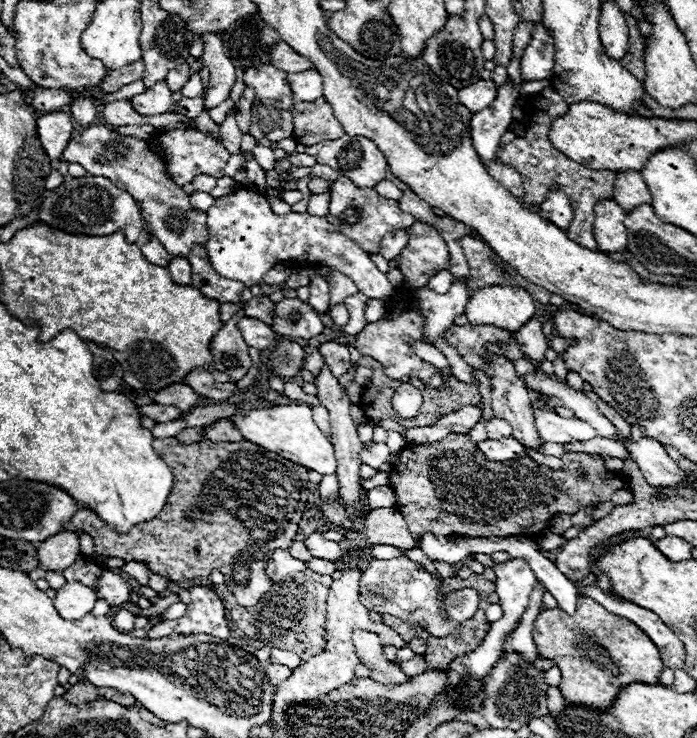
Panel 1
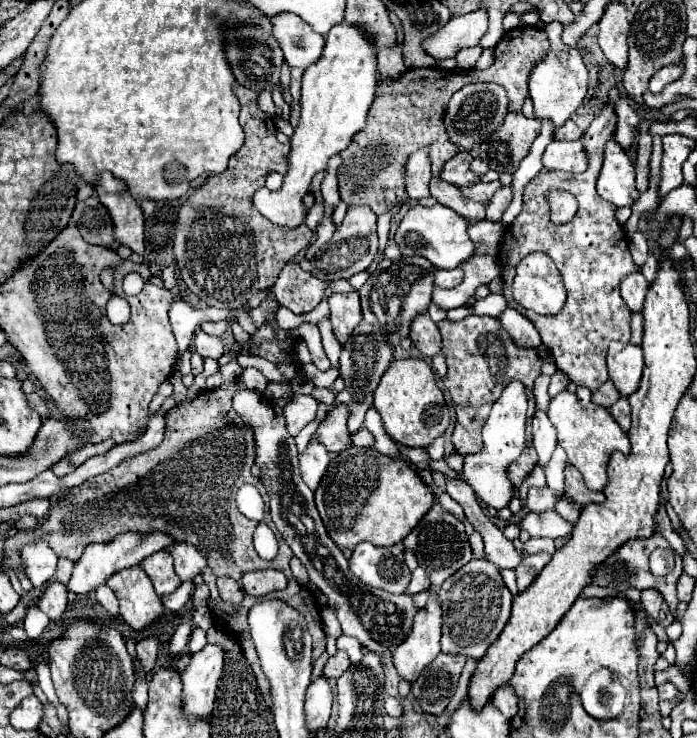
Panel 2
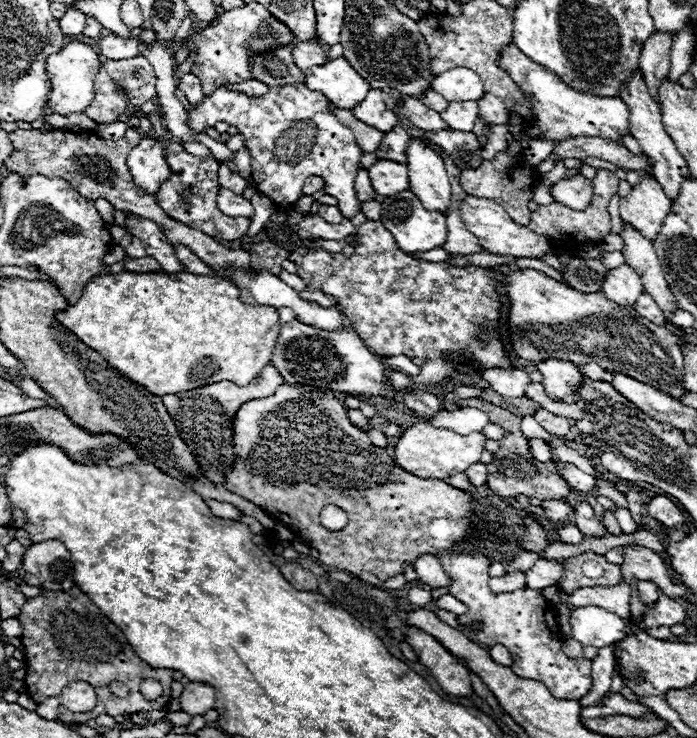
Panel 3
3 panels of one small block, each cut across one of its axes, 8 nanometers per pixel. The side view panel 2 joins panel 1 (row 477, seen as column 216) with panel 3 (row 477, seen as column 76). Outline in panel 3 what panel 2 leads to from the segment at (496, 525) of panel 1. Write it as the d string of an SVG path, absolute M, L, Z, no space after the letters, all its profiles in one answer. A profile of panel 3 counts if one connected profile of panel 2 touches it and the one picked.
M450 392L445 397L446 402L450 404L458 404L458 406L470 406L470 408L478 408L482 412L488 414L490 422L496 422L500 424L506 434L502 440L498 440L500 448L498 452L494 452L494 460L492 464L488 464L488 478L486 478L486 484L488 488L500 496L500 498L516 498L520 494L528 496L528 498L538 498L538 500L552 500L552 498L568 498L570 494L570 488L566 482L560 480L558 472L556 472L556 464L554 464L554 470L552 470L552 464L542 464L538 460L534 460L534 456L530 454L530 446L528 446L528 438L520 432L520 416L514 416L512 412L504 410L504 408L498 408L494 404L488 404L480 398L468 398L468 400L458 400L454 392Z

